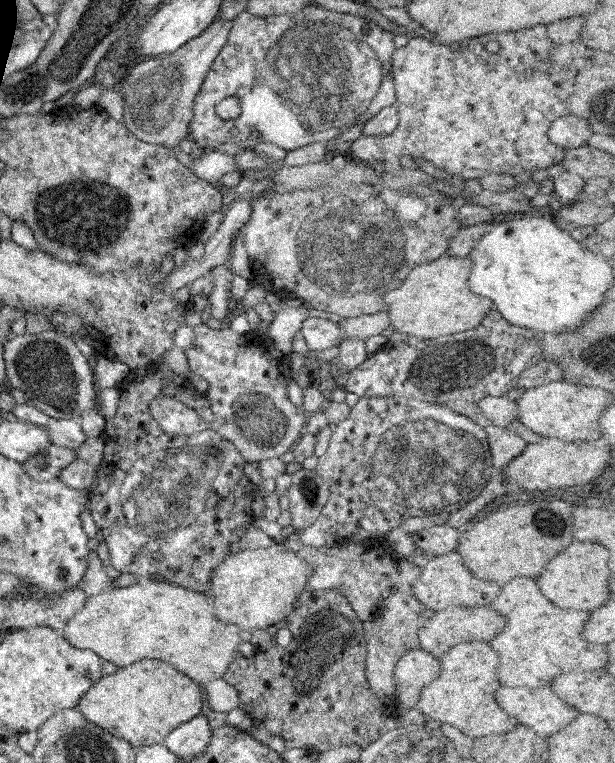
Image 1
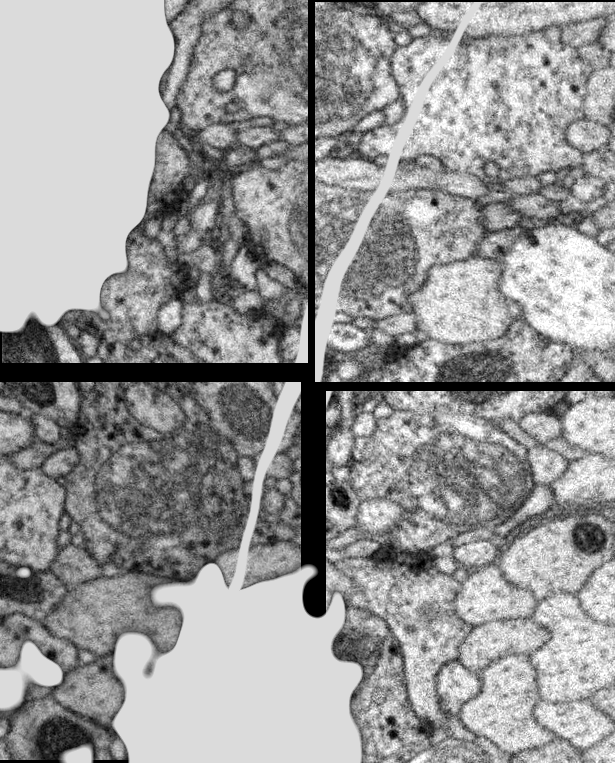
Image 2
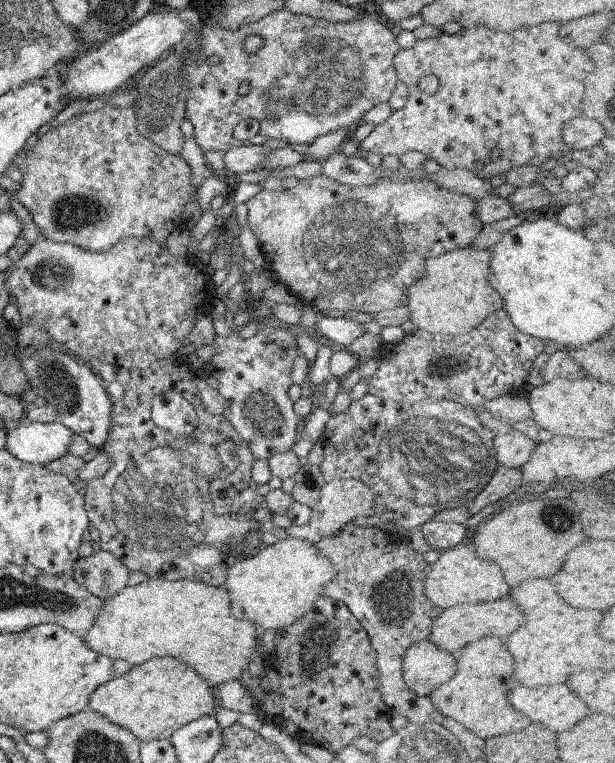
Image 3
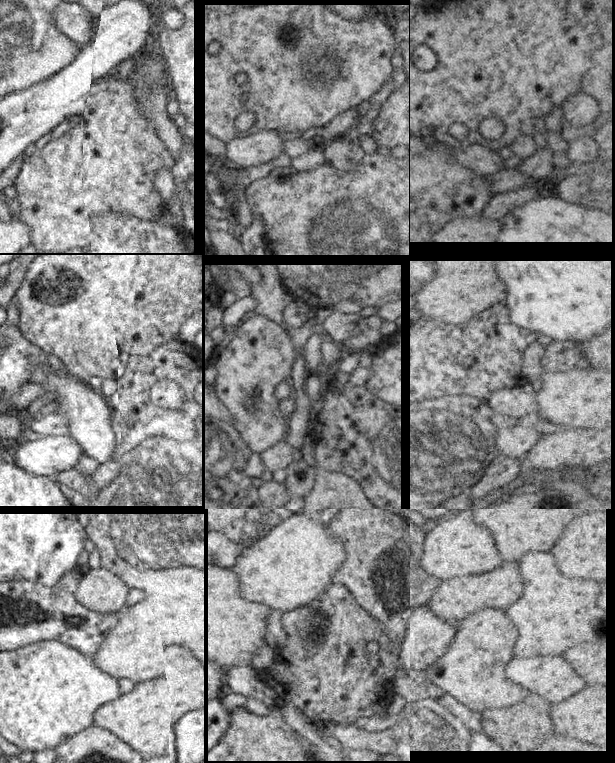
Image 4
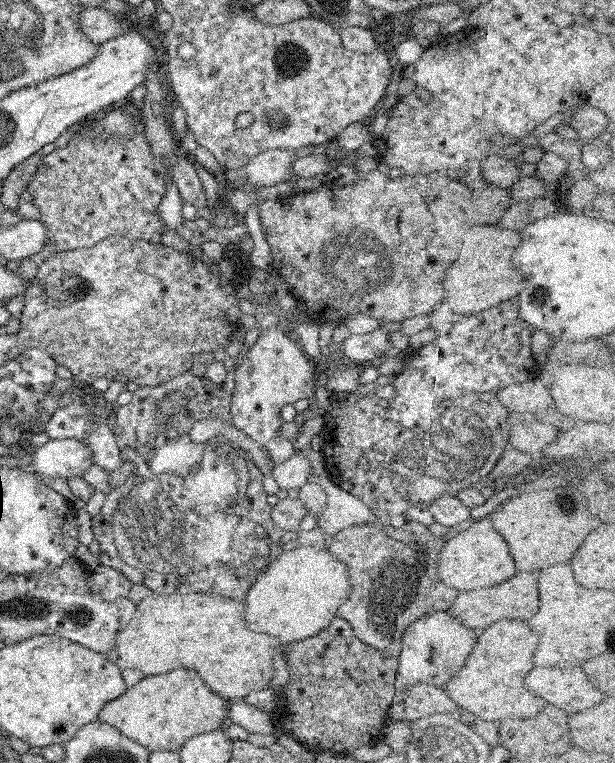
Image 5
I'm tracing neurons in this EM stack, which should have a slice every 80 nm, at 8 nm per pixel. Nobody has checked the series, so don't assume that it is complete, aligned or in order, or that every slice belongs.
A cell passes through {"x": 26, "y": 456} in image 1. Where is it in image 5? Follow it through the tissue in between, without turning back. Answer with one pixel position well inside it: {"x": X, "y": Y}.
{"x": 70, "y": 458}

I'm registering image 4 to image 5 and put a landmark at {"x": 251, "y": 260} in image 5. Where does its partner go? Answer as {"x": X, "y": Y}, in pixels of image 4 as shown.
{"x": 250, "y": 237}

